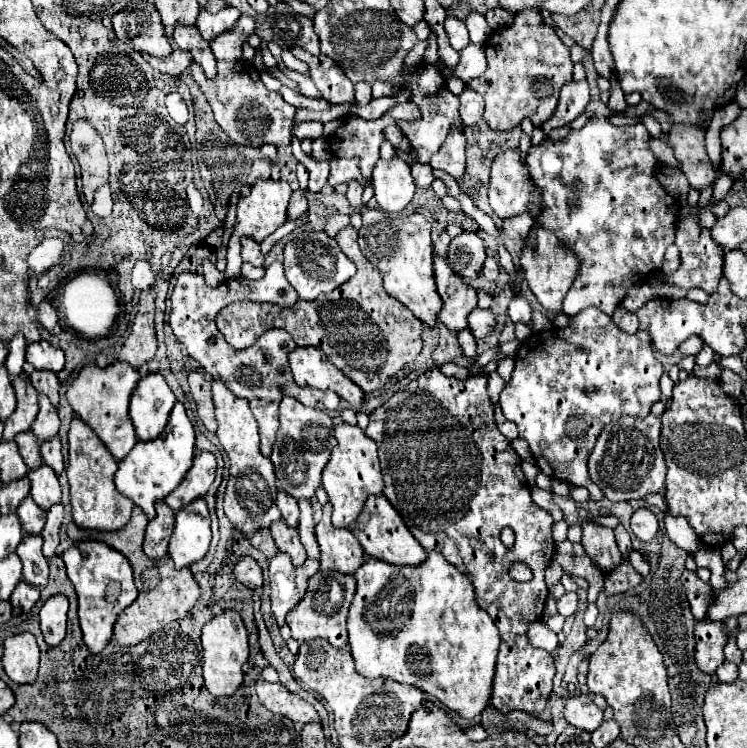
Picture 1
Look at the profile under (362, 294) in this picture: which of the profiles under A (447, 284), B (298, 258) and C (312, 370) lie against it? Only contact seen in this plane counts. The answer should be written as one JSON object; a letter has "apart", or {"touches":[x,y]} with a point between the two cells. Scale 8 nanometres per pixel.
{"A":"apart","B":{"touches":[343,282]},"C":{"touches":[335,366]}}

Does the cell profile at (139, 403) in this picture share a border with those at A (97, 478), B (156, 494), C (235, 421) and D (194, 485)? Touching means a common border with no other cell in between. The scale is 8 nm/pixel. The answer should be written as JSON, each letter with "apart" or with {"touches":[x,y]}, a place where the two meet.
{"A":"apart","B":{"touches":[164,427]},"C":"apart","D":"apart"}

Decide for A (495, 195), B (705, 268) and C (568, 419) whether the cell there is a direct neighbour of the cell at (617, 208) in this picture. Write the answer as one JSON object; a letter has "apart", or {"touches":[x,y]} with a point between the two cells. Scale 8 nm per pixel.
{"A":{"touches":[536,186]},"B":{"touches":[675,229]},"C":{"touches":[592,306]}}

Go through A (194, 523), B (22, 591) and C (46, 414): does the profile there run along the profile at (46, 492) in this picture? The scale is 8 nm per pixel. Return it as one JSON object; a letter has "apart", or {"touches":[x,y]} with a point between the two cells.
{"A":"apart","B":"apart","C":"apart"}

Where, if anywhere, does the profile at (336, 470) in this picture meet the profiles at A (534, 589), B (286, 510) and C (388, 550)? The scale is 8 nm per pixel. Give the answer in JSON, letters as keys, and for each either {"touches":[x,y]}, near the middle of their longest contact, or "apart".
{"A":{"touches":[378,458]},"B":"apart","C":{"touches":[363,506]}}

